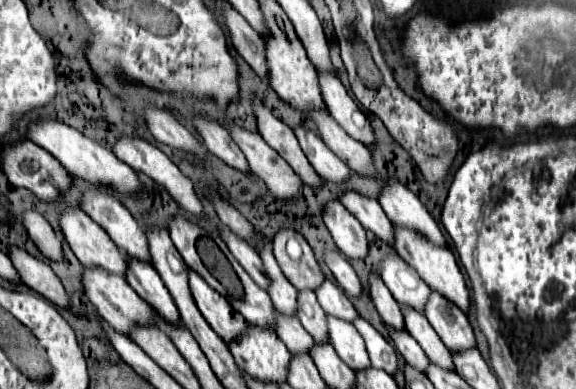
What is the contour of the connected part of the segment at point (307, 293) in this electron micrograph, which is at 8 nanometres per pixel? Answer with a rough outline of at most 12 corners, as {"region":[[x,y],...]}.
{"region":[[311,289],[297,293],[297,317],[315,341],[327,339],[325,311]]}

